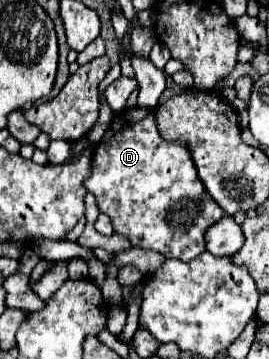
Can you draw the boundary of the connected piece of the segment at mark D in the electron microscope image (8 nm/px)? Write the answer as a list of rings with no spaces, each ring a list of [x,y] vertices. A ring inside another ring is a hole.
[[[138,106],[124,108],[122,112],[114,114],[110,128],[94,148],[90,176],[84,180],[84,186],[96,196],[100,212],[110,216],[118,234],[126,236],[132,246],[150,248],[160,252],[164,258],[196,258],[202,250],[206,250],[204,232],[224,216],[220,206],[210,198],[202,180],[198,178],[186,142],[166,142],[158,132],[154,110],[144,110]]]

